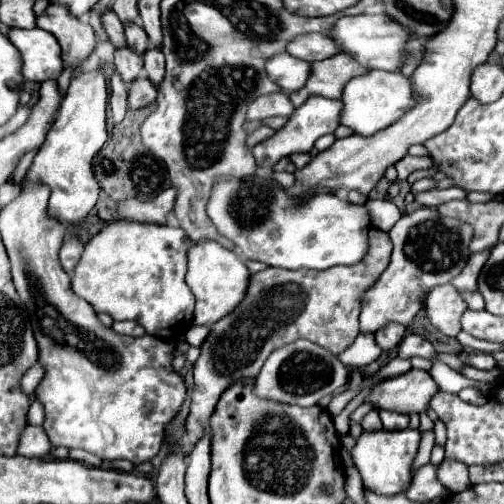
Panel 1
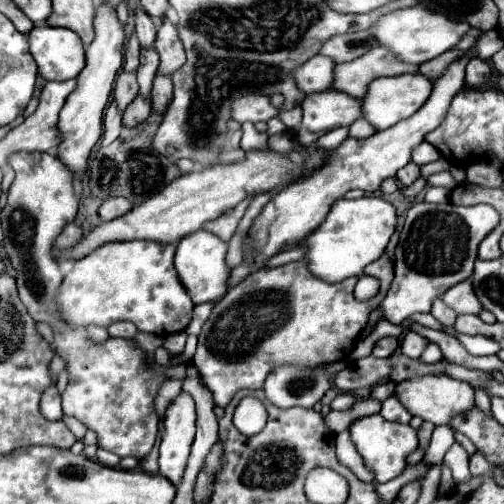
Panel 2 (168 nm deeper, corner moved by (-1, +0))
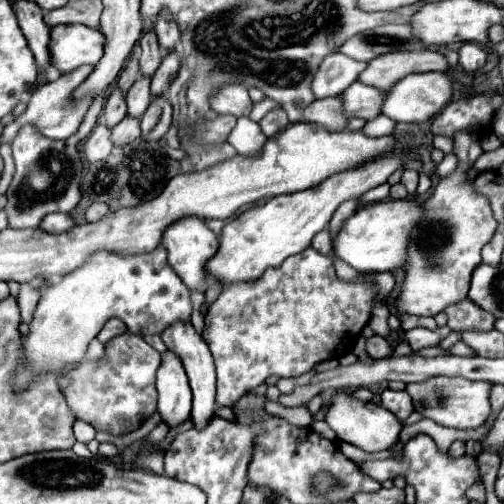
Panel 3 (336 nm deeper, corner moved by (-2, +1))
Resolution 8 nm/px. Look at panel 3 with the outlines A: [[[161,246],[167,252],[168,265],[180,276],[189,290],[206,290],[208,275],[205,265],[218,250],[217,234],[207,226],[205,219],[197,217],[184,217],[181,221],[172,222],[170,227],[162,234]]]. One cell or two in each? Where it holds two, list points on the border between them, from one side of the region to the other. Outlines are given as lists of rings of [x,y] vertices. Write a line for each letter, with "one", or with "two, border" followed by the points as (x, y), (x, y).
A: one

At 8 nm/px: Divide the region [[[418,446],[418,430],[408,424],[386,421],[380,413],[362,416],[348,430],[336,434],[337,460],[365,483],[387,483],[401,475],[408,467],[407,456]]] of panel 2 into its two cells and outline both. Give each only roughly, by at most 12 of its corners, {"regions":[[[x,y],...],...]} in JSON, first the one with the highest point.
{"regions":[[[362,416],[348,431],[376,483],[408,467],[418,430]],[[348,430],[336,434],[337,460],[360,481],[374,482]]]}

